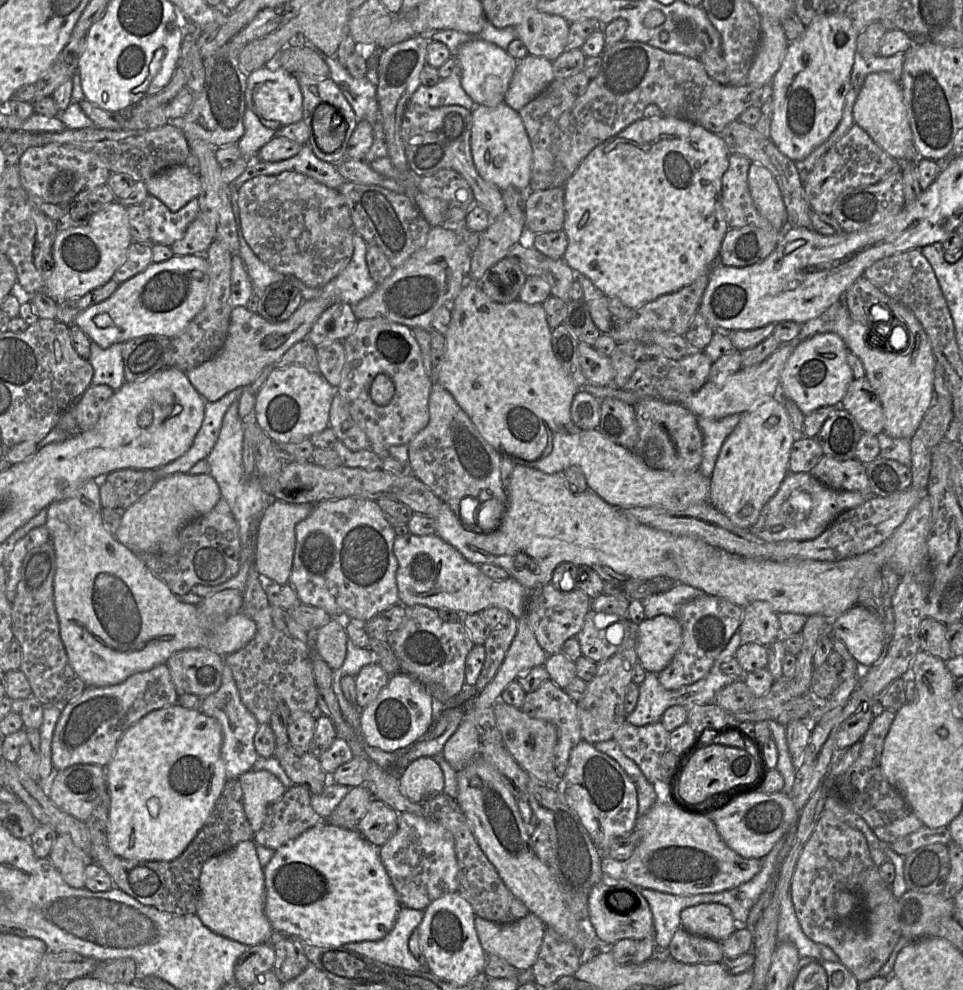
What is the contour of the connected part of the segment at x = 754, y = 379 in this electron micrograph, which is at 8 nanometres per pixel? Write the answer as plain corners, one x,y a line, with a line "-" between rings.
799,334
791,341
781,346
762,363
741,368
725,378
722,382
706,381
695,394
686,394
671,388
671,382
665,378
653,378
659,399
684,406
697,417
706,419
720,419
732,414
743,414
753,410
759,404
772,399
776,387
780,383
781,373
785,364
799,343
808,339

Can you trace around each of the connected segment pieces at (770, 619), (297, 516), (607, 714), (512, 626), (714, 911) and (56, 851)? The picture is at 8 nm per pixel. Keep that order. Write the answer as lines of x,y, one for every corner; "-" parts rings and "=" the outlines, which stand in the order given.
754,601
743,608
743,617
737,632
742,644
752,642
767,646
782,637
779,614
769,603
=
273,499
265,506
256,526
253,562
256,571
264,576
265,580
278,584
289,583
295,550
295,527
310,515
315,504
290,504
=
631,623
630,637
614,655
597,664
594,678
587,683
584,696
576,703
582,740
592,745
611,740
626,721
624,711
626,688
632,682
633,670
637,662
636,627
=
509,618
509,622
502,628
493,629
484,643
485,661
473,688
475,693
480,693
493,680
501,667
506,654
518,630
518,619
=
718,902
700,903
681,912
681,927
695,935
722,941
737,925
729,907
=
58,835
48,858
70,887
85,886
85,868
88,858
74,844
70,835

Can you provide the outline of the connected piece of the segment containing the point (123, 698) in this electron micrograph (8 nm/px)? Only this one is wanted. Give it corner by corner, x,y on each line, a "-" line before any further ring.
167,664
131,675
124,682
105,687
87,686
77,698
61,705
61,715
52,739
52,764
55,771
75,764
106,767
119,739
134,723
149,712
178,703
178,694

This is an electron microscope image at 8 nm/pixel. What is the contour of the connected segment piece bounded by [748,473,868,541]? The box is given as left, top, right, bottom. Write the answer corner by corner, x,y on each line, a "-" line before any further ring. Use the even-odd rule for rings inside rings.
787,473
777,492
762,508
756,523
748,530
766,541
811,540
819,536
844,511
863,504
868,498
856,491
834,490
810,473

